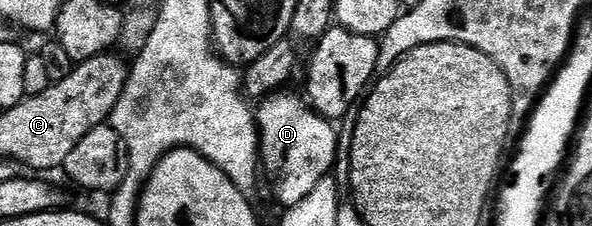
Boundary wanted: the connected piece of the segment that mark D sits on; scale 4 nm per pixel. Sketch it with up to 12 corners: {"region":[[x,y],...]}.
{"region":[[304,97],[256,111],[273,194],[299,204],[337,161],[338,131]]}

